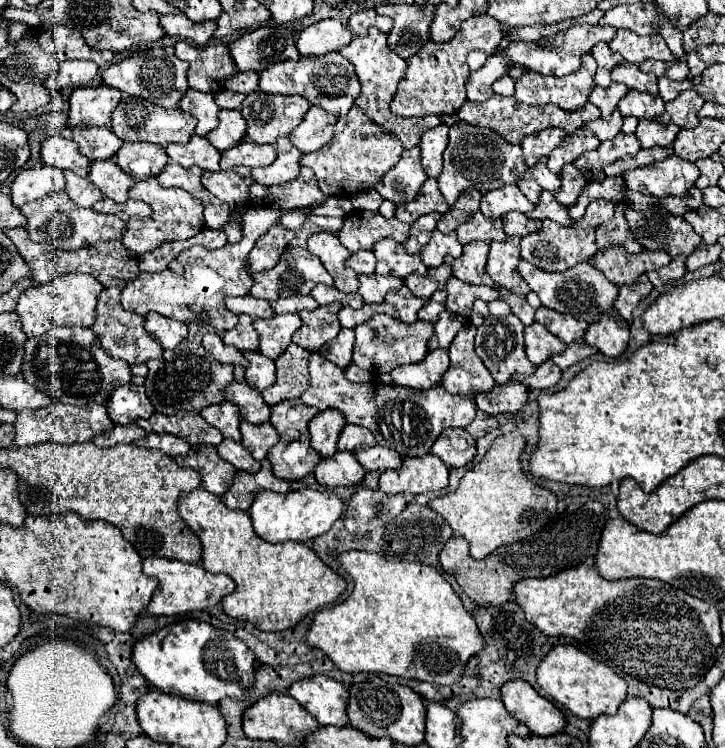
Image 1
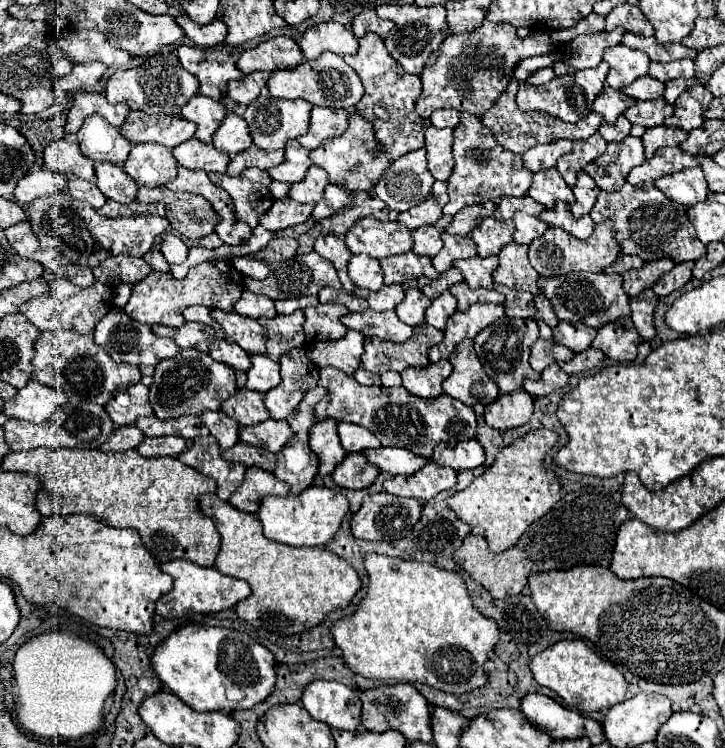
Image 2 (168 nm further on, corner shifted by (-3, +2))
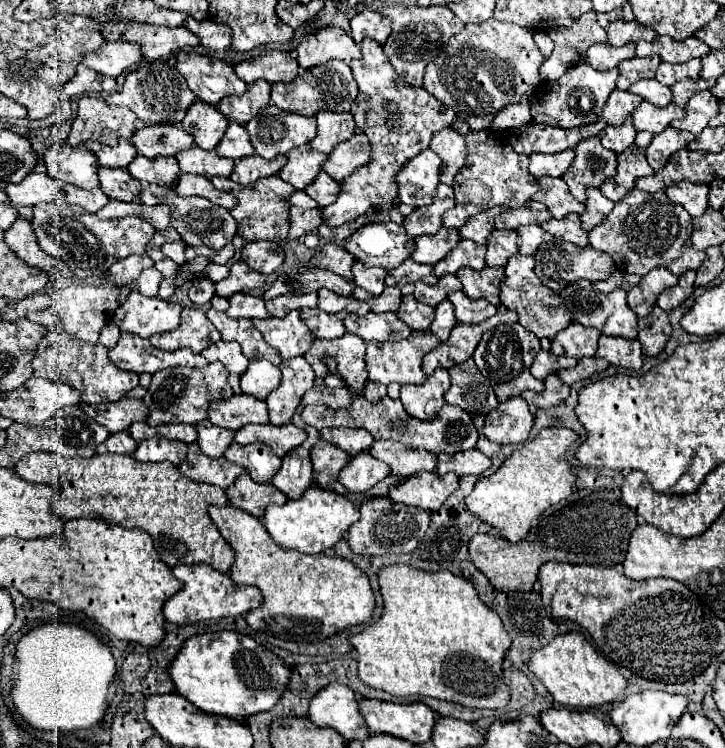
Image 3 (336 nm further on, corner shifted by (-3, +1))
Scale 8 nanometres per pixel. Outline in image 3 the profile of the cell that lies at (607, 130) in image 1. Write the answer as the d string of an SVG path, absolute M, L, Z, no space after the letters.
M628 117L624 125L620 127L606 127L600 135L600 141L604 147L616 151L616 153L622 153L626 147L630 147L634 143L634 137L636 137L636 129L632 125L632 119Z

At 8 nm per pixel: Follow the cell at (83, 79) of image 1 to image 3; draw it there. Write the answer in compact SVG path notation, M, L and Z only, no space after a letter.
M80 65L76 75L64 85L62 99L82 97L82 95L98 95L98 93L112 93L116 89L116 81L112 77L104 77L90 67Z

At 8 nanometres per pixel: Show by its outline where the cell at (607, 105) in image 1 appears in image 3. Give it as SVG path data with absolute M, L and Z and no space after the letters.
M616 89L616 91L612 91L612 95L610 95L610 99L608 99L604 111L600 113L600 117L602 117L608 125L622 125L622 123L634 113L634 109L636 109L640 103L642 103L640 97L636 97L636 95L628 93L628 91Z

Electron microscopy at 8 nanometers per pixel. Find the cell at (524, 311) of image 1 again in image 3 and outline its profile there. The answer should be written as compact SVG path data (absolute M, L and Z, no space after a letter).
M484 267L482 271L458 271L456 277L462 283L462 291L470 299L486 299L492 305L500 305L498 293L500 293L500 283L504 281L504 269L502 267Z

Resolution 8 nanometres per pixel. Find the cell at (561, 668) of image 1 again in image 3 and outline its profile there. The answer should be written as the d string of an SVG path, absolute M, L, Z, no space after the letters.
M570 631L554 637L546 647L532 655L528 667L544 683L550 695L568 707L600 707L612 703L626 689L626 679L622 673L610 665L606 657L598 654L580 631Z

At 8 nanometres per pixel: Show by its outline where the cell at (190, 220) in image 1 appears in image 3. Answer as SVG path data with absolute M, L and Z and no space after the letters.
M146 185L140 193L140 201L144 205L158 205L158 203L170 205L170 211L172 211L170 225L180 233L180 237L182 237L182 241L186 241L186 245L192 245L192 247L206 245L210 249L222 249L224 245L232 243L232 239L236 235L236 221L232 219L228 209L214 205L214 203L206 201L204 197L180 197L170 187Z

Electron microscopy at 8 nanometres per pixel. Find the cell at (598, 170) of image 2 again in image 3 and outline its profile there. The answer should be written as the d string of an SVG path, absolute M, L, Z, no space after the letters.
M632 145L632 147L628 147L628 151L622 151L618 155L616 179L608 179L608 183L604 183L604 187L600 187L600 191L602 191L602 195L606 195L610 201L616 203L634 189L634 183L640 177L650 177L652 173L654 171L646 161L644 149L638 145Z

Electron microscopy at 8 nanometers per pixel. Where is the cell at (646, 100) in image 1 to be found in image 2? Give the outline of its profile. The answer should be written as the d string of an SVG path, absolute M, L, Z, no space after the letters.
M658 98L658 100L650 100L650 102L636 100L624 112L624 116L632 124L640 124L640 126L652 128L652 126L660 126L668 116L672 116L672 112L674 112L674 108L664 98Z

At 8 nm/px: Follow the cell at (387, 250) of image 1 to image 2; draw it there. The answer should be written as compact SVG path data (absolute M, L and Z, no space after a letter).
M404 252L398 256L388 256L380 260L384 282L386 284L404 284L408 280L416 280L420 276L438 278L438 272L432 270L428 256L418 256L414 252Z

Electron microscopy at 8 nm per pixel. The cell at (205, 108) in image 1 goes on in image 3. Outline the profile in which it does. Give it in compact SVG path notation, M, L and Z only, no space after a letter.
M194 101L186 111L182 127L194 137L198 147L214 149L224 137L228 119L224 119L224 115L220 115L220 111L216 111L214 107L208 107L208 103Z

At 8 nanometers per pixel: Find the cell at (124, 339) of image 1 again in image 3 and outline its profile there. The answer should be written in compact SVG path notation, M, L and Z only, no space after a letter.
M122 333L118 345L108 351L112 363L124 371L132 373L150 373L154 375L160 369L168 367L206 367L208 361L202 355L194 355L192 351L160 351L150 345L148 339L140 339L138 335Z

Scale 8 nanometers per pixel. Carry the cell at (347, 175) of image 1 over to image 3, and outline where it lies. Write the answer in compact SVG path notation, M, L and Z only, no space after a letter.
M356 133L350 141L340 143L330 155L328 163L324 163L324 171L332 175L338 183L342 183L348 175L352 175L358 167L366 165L372 159L370 143L364 133Z

